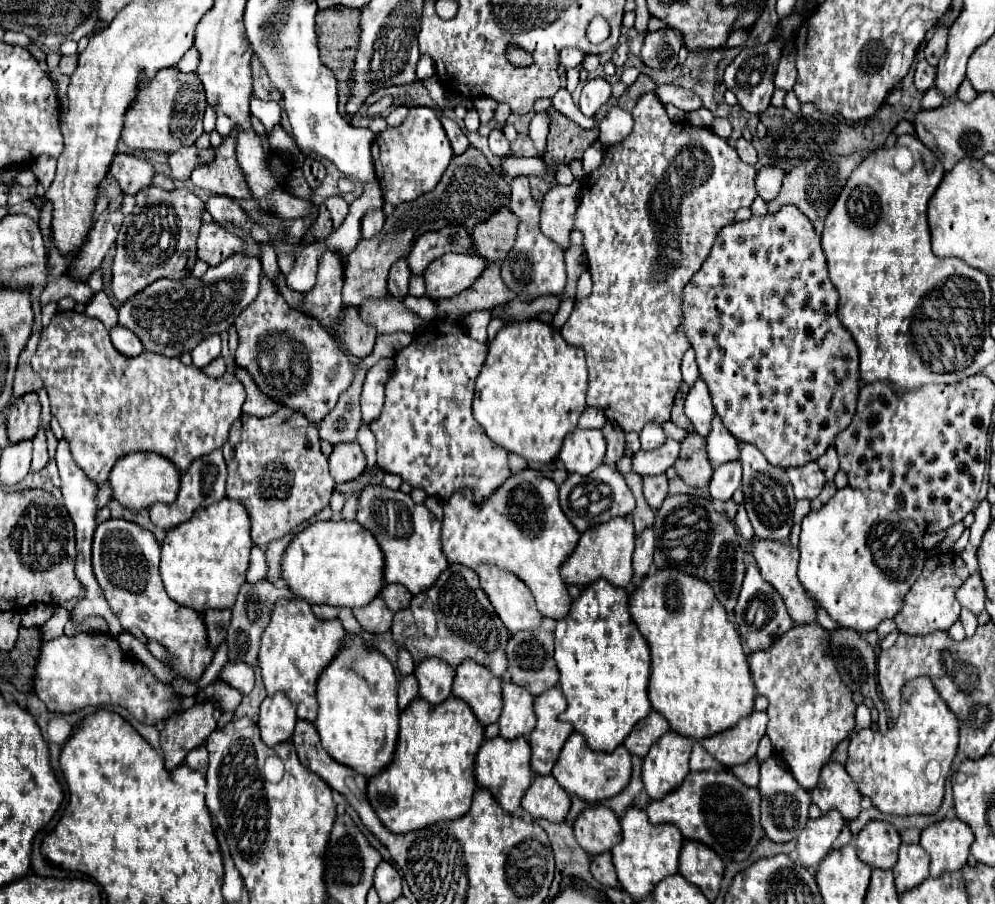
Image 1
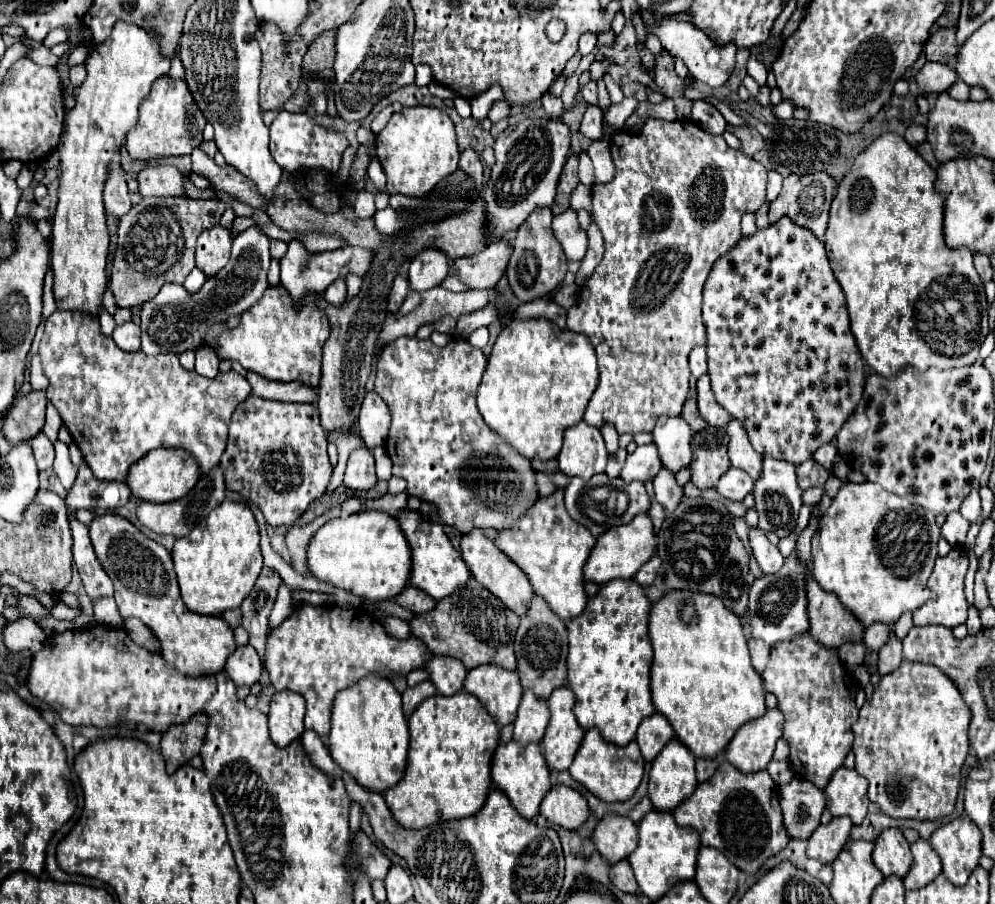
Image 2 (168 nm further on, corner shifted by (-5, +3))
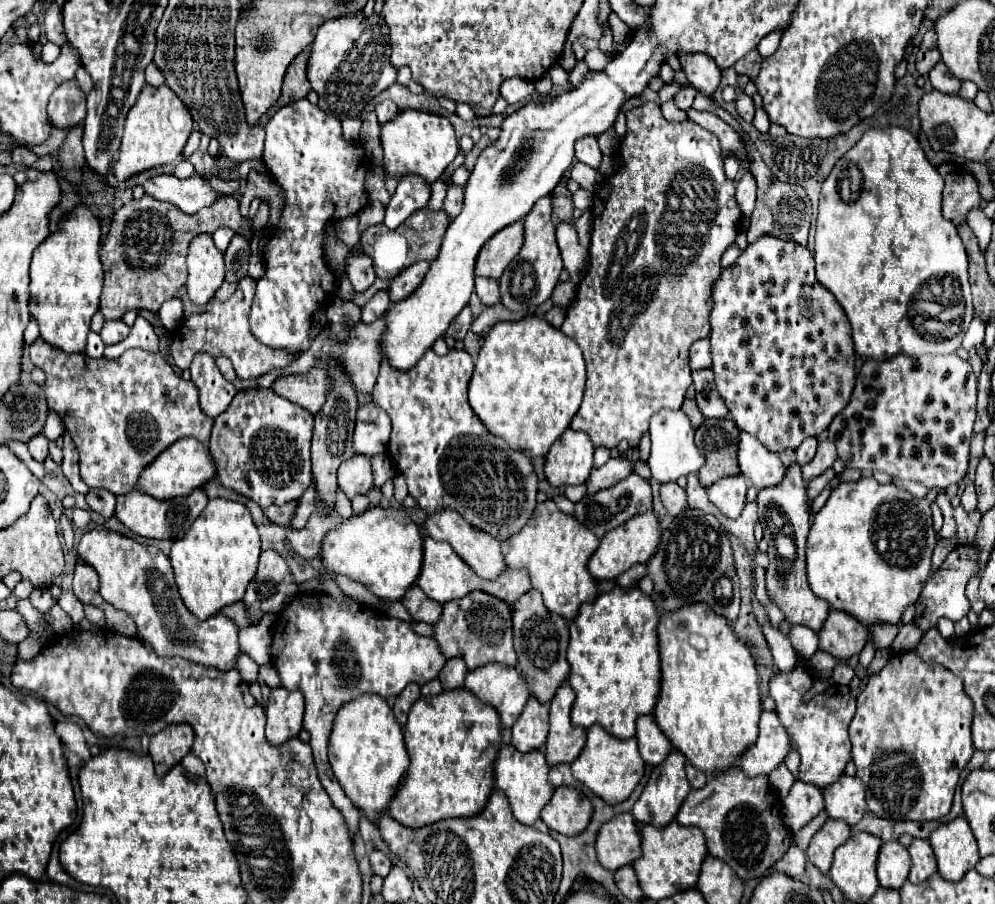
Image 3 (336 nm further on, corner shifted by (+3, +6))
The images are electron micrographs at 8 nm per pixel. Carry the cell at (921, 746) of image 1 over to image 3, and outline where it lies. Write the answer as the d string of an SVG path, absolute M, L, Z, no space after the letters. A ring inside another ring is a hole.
M912 651L894 655L878 673L870 675L870 681L868 681L866 689L858 695L858 709L856 709L856 715L854 715L852 723L850 723L852 761L856 763L856 775L858 775L858 779L866 785L866 803L868 803L868 809L874 815L878 815L878 817L894 819L894 821L904 821L904 819L910 819L910 821L932 821L932 819L946 817L948 811L950 811L950 807L952 807L952 797L954 797L954 791L956 791L956 785L958 785L958 779L960 779L960 771L964 769L964 765L968 763L968 759L974 753L974 745L972 745L972 739L970 739L970 725L972 725L972 701L964 693L960 677L956 677L950 669L946 669L940 663L934 663L934 665L924 663Z

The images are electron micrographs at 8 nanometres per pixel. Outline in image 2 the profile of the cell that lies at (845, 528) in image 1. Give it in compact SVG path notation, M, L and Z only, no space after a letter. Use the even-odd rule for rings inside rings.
M846 482L834 496L830 508L820 520L818 532L812 538L812 576L822 590L836 594L866 628L876 622L894 624L902 612L914 612L914 608L920 608L930 598L926 582L932 574L934 560L938 558L938 540L940 526L932 512L926 512L922 506L910 504L906 498L890 494L876 484Z

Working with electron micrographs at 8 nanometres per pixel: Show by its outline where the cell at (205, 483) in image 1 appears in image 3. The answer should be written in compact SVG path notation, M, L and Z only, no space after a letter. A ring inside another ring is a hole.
M134 489L134 491L118 497L116 517L136 535L152 537L152 539L178 539L178 537L186 535L186 529L190 529L190 525L204 511L206 505L208 505L208 495L204 489L194 489L186 497L174 497L174 499L166 499L166 501L158 501L150 495Z

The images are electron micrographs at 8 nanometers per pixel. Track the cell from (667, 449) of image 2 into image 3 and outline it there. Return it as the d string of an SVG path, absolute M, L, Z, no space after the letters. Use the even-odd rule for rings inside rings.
M662 411L656 413L650 421L650 437L652 437L652 451L648 457L648 465L652 471L652 479L658 483L676 481L682 475L696 473L704 465L704 457L694 445L694 429L690 427L688 417L682 411Z

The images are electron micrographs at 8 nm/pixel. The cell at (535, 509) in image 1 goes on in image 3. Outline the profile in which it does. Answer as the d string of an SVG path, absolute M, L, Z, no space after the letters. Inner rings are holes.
M542 501L536 505L528 523L508 539L506 565L510 569L526 569L530 583L544 597L544 605L560 617L572 621L578 607L596 597L596 583L586 569L586 561L598 547L598 537L584 525L574 521L572 515L562 513L554 501Z

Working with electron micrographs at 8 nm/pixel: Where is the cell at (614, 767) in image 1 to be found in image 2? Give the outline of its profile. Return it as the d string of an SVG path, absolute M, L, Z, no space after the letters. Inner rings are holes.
M592 728L586 732L586 736L582 740L582 746L570 766L570 774L576 782L586 786L600 800L624 802L636 792L636 788L644 776L644 758L638 752L636 742L630 742L628 746L616 746L616 744L602 740L598 728Z

